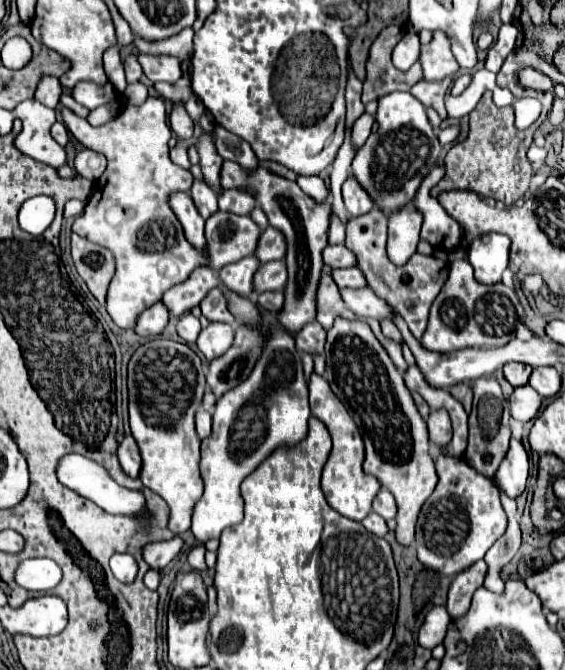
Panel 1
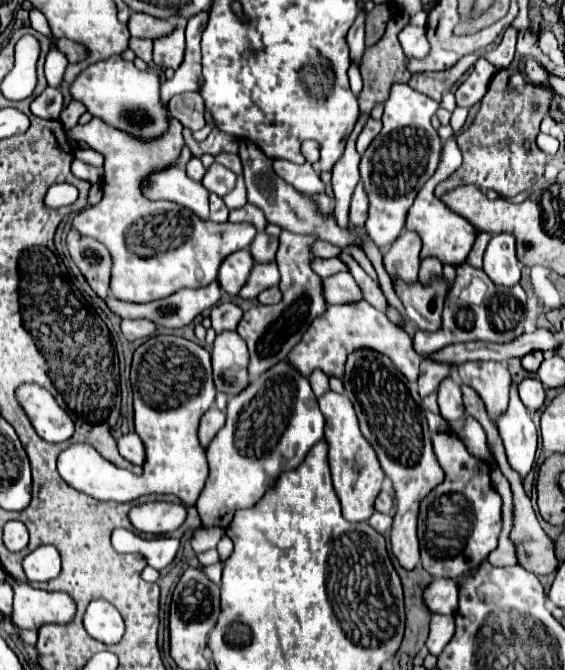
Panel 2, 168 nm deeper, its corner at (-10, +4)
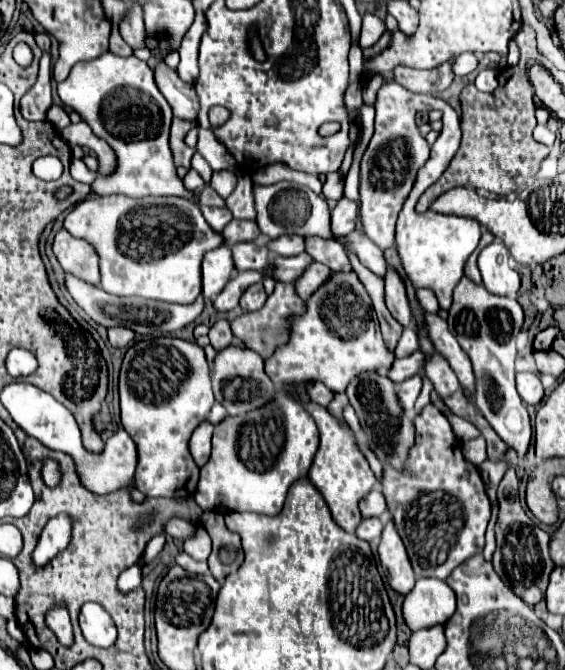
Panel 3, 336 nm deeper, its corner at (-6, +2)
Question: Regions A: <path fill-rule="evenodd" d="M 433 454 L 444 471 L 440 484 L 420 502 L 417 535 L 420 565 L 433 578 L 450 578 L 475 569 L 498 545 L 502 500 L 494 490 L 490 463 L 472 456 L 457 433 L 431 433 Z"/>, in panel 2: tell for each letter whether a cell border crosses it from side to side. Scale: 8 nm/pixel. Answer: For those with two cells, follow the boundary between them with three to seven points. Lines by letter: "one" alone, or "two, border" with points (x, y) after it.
A: one

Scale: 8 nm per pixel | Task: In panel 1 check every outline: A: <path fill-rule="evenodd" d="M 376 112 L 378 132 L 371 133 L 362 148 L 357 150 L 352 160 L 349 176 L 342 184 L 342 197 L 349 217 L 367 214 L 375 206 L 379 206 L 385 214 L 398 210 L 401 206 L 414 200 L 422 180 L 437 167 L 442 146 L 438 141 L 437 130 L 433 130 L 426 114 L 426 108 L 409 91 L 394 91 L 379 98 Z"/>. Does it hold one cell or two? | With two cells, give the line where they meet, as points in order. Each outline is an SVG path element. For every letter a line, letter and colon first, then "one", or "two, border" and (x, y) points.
A: two, border (352, 172), (352, 176), (369, 194), (375, 204)

